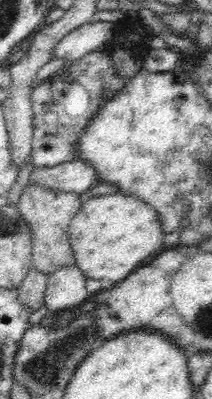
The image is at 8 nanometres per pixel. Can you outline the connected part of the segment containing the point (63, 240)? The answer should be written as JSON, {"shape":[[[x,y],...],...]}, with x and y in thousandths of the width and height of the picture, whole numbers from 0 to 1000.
{"shape":[[[132,454],[75,514],[142,576],[156,609],[151,667],[179,679],[217,679],[231,689],[307,667],[340,667],[358,647],[344,639],[321,571],[354,534],[377,529],[387,514],[377,484],[255,479],[165,454],[160,459]]]}

